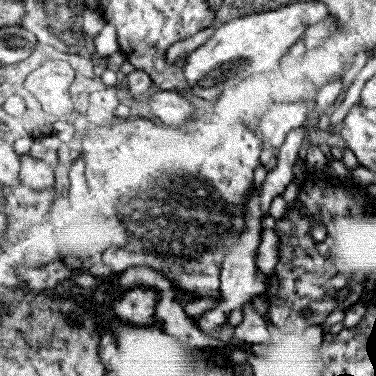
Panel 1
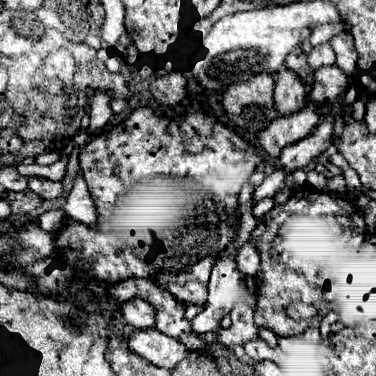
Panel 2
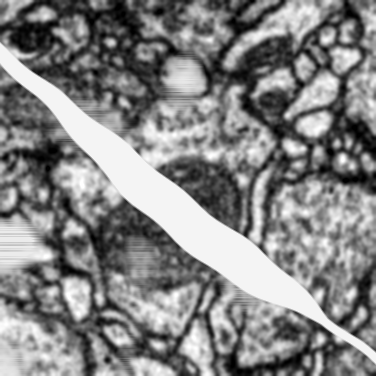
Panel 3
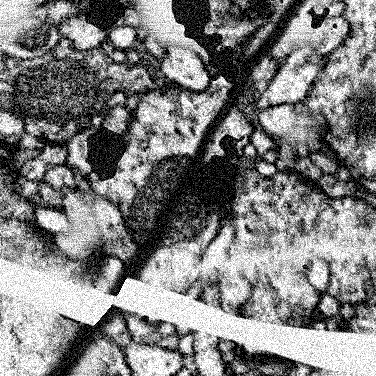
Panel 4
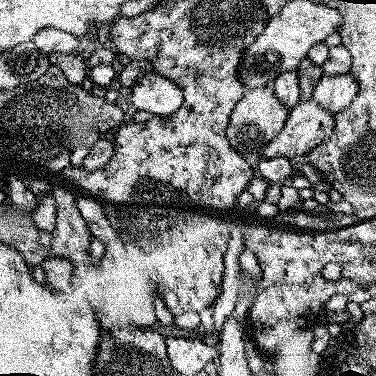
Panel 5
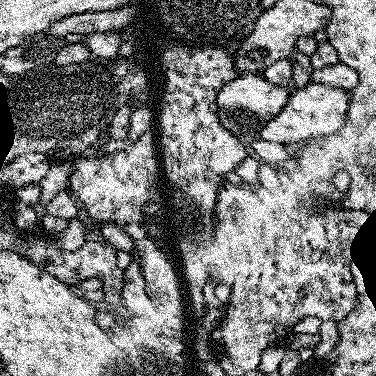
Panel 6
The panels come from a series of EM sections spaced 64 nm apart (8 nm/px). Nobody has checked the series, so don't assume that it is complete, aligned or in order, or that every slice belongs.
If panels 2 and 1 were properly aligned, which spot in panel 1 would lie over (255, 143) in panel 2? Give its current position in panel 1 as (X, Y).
(261, 130)

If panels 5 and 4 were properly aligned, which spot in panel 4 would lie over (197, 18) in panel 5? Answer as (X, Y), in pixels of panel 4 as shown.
(217, 0)

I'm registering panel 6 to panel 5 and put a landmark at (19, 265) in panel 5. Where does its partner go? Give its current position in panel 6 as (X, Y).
(48, 281)

